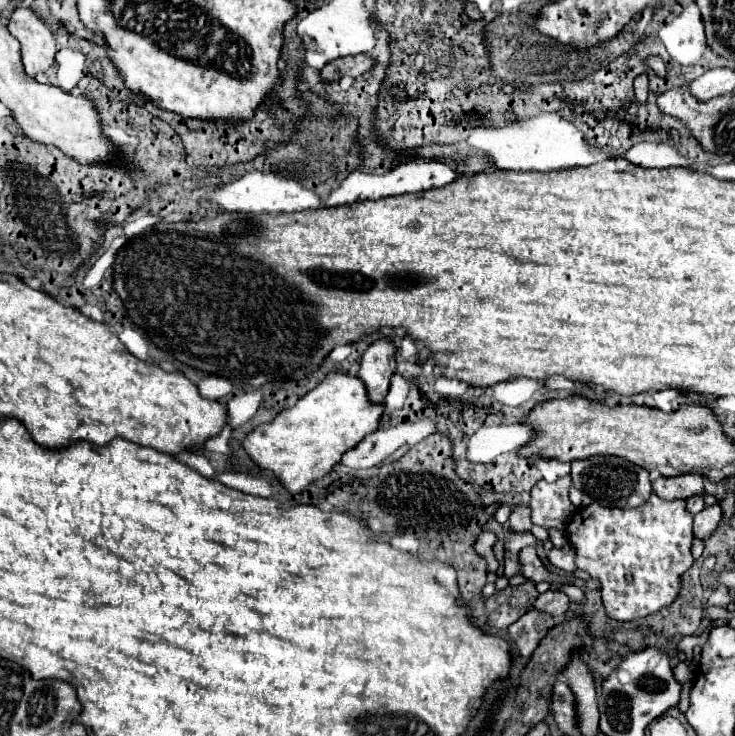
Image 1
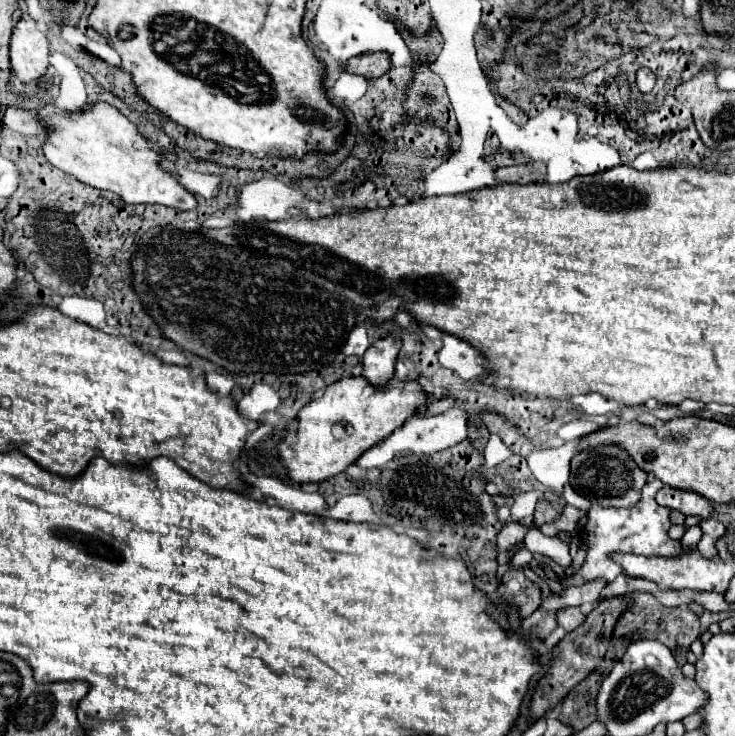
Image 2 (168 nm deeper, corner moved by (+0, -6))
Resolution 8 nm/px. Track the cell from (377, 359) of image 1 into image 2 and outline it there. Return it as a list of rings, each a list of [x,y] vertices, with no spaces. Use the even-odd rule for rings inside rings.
[[[386,336],[376,340],[362,356],[362,376],[374,384],[384,384],[388,378],[392,378],[400,346],[400,336]]]

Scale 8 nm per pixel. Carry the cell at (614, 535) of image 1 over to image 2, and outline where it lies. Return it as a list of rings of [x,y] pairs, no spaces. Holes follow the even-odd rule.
[[[654,478],[652,482],[648,482],[642,488],[642,496],[638,500],[636,506],[632,508],[602,508],[598,504],[594,504],[588,510],[588,522],[584,528],[586,540],[588,540],[588,554],[586,554],[586,562],[580,568],[578,574],[574,576],[557,576],[559,582],[564,587],[572,587],[574,584],[584,584],[586,580],[592,578],[606,578],[606,580],[614,580],[618,574],[624,574],[622,568],[618,564],[612,562],[610,554],[612,552],[632,552],[632,554],[642,554],[642,556],[678,556],[682,552],[682,544],[680,540],[672,540],[668,536],[668,528],[670,528],[670,510],[660,506],[654,496],[656,492],[662,488],[664,484]]]

